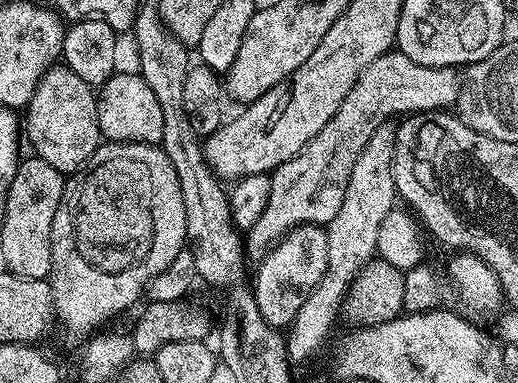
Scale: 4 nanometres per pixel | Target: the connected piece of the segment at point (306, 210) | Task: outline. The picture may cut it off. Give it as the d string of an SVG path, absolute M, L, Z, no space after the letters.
M397 49L378 55L372 65L362 70L356 85L348 89L348 97L344 97L332 121L296 157L284 161L270 175L268 205L264 205L264 213L260 213L256 225L244 232L247 260L264 258L294 227L330 223L340 213L352 165L356 165L356 157L360 157L378 126L393 120L393 115L406 117L419 111L453 108L458 101L459 86L460 75L455 68L420 65Z

